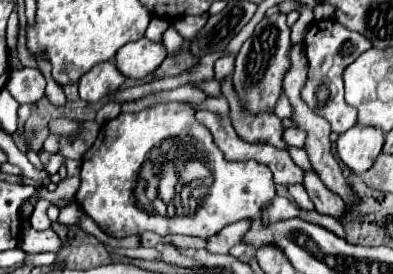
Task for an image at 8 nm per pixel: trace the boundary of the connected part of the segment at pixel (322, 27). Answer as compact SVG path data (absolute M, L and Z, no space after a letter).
M321 19L313 21L307 35L305 35L305 55L309 61L309 73L307 81L301 89L301 99L317 111L317 115L325 117L331 123L331 129L335 133L345 133L353 125L357 125L357 109L345 103L343 99L343 71L349 63L353 63L363 51L371 49L371 43L361 33L349 31L335 19Z

